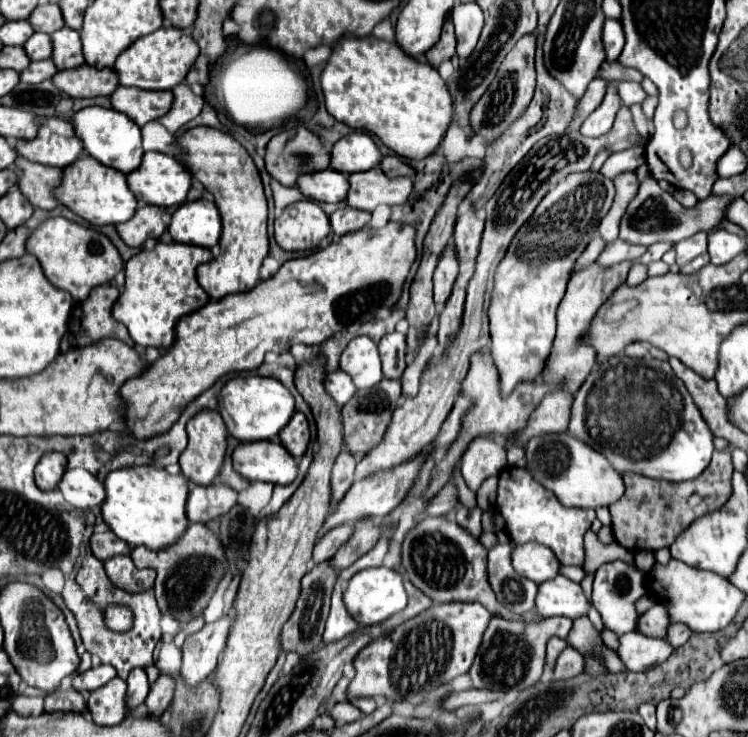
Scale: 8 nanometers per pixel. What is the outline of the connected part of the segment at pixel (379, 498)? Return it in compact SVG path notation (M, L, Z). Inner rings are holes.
M424 451L422 455L418 455L416 459L404 463L402 467L396 467L396 469L392 469L392 471L384 471L384 473L380 473L380 475L372 475L370 479L356 481L356 483L348 489L348 493L340 499L340 503L336 505L336 509L326 517L326 521L324 521L322 529L320 529L320 535L328 533L330 529L334 529L334 527L338 527L338 525L344 525L346 521L360 521L360 519L372 519L372 517L380 519L380 517L388 515L388 513L404 499L404 495L408 493L408 489L410 489L412 483L416 481L416 475L418 475L418 469L420 469L420 463L422 463L424 455L426 455L426 451Z

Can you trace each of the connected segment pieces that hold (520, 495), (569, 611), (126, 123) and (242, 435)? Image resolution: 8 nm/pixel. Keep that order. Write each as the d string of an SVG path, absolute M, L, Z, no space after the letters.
M504 467L498 477L498 497L494 503L494 511L502 515L504 527L514 541L514 545L524 545L530 541L542 543L550 547L562 565L584 565L584 533L590 529L596 513L594 509L568 509L564 507L552 491L544 489L540 483L532 479L532 473L528 469L520 467Z
M558 575L552 581L538 585L538 597L536 597L536 611L542 617L568 617L578 619L588 613L590 601L584 595L582 587L564 575Z
M86 107L72 117L72 123L74 123L76 135L84 143L84 151L90 157L94 157L96 161L100 161L108 167L116 167L126 173L140 167L142 155L144 155L142 135L140 135L140 127L136 123L132 123L132 119L128 119L128 115L124 115L116 109L106 109L106 107Z
M234 377L220 391L218 411L230 431L240 441L260 441L260 439L276 439L280 431L288 425L296 411L296 403L292 393L272 377Z

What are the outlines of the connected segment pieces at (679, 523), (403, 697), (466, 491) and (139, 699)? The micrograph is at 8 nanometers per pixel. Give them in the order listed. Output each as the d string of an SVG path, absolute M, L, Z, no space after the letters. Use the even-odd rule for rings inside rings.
M730 449L720 453L714 451L714 457L708 465L708 469L700 475L700 479L684 481L684 483L668 483L650 479L636 473L624 473L624 485L626 493L620 501L612 503L610 515L612 515L612 533L618 545L626 547L628 551L658 551L662 547L670 547L678 535L682 535L688 525L692 525L696 519L710 515L714 511L720 511L726 501L732 497L732 459Z
M438 603L396 629L372 639L354 659L356 677L348 685L352 697L382 697L388 701L424 701L424 695L464 675L482 643L492 615L480 603Z
M459 462L452 472L452 479L458 489L458 495L461 503L468 508L476 506L476 494L472 492L466 485L460 470L461 463Z
M132 669L128 679L128 707L134 709L138 705L144 703L148 691L150 691L150 683L146 679L146 671L144 669Z

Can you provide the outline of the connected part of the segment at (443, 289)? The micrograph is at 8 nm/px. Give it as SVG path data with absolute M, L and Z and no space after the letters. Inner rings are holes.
M450 241L444 253L440 255L440 261L434 271L434 301L436 303L444 303L450 297L456 275L458 275L458 259L454 251L454 243Z

